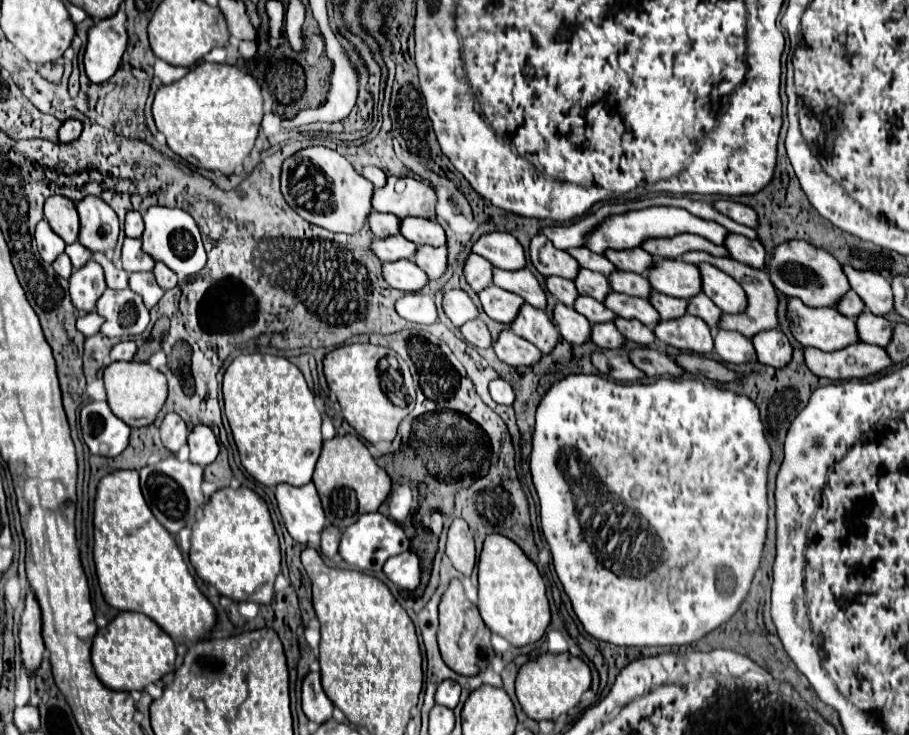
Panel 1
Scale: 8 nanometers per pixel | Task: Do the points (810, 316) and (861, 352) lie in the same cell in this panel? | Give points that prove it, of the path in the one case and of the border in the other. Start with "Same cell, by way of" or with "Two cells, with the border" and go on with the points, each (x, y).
Two cells, with the border (805, 348), (815, 347), (816, 349), (821, 349), (822, 351), (830, 352), (844, 349), (844, 347), (848, 347), (848, 345), (853, 345), (861, 342)

